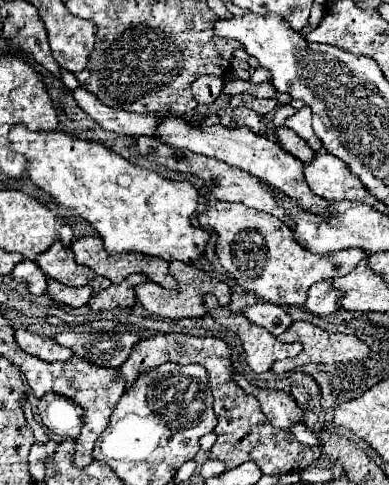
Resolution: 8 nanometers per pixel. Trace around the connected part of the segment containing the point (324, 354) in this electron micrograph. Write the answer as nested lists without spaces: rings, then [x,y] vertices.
[[[293,323],[285,333],[279,335],[279,339],[283,343],[293,343],[293,341],[299,341],[303,345],[301,353],[293,359],[285,359],[285,361],[277,361],[273,365],[273,371],[275,373],[283,373],[283,371],[291,371],[299,365],[309,365],[309,363],[347,363],[347,361],[353,361],[353,359],[365,359],[369,357],[369,347],[357,339],[355,335],[343,335],[343,333],[327,333],[311,323]]]

